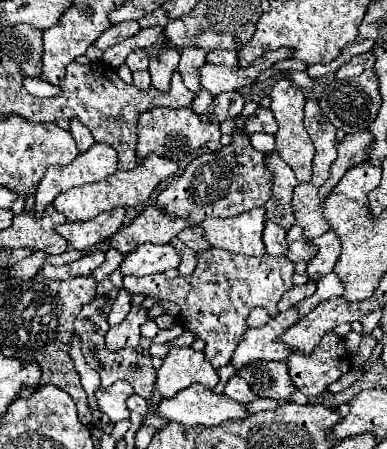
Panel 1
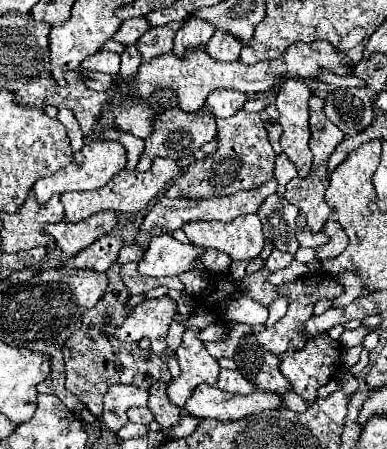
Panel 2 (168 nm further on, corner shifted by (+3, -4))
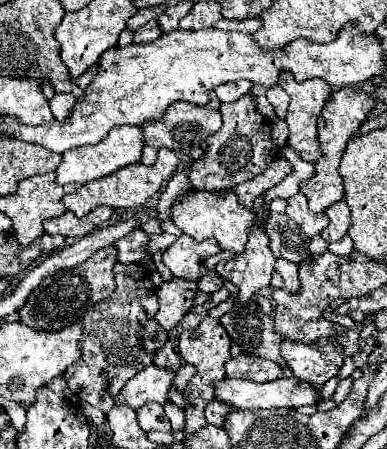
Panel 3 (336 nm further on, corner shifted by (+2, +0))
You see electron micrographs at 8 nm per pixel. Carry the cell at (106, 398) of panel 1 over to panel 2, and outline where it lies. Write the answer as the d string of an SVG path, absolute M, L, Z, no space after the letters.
M111 385L105 393L105 411L103 423L107 429L117 433L123 425L127 425L127 409L129 407L147 407L149 391L137 389L135 385Z

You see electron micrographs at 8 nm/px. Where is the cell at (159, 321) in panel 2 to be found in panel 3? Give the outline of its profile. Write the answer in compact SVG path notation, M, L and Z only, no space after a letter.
M174 277L172 281L162 283L156 291L160 303L160 309L156 313L158 325L162 325L162 329L166 331L172 331L178 325L178 321L186 315L186 311L194 305L192 303L194 293L196 293L196 281Z

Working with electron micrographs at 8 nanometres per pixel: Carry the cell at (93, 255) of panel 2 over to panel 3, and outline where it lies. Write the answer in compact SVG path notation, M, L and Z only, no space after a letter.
M134 229L134 233L128 233L122 237L122 241L116 241L114 247L118 249L118 263L138 263L148 253L144 245L148 243L148 235L142 229Z

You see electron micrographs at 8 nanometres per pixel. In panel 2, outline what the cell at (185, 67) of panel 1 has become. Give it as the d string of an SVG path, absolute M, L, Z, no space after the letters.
M189 15L183 23L183 27L177 31L175 35L175 47L173 47L173 53L181 55L185 53L187 49L193 49L193 47L205 47L209 37L215 33L215 27L195 15Z

